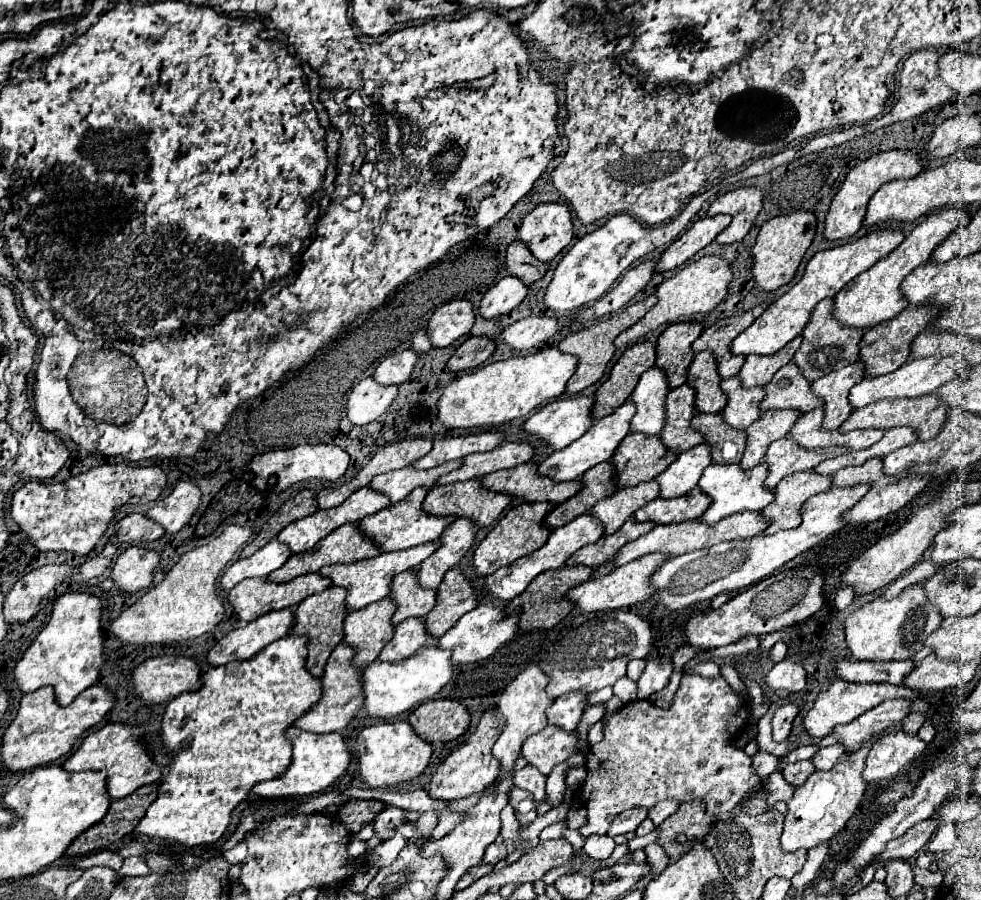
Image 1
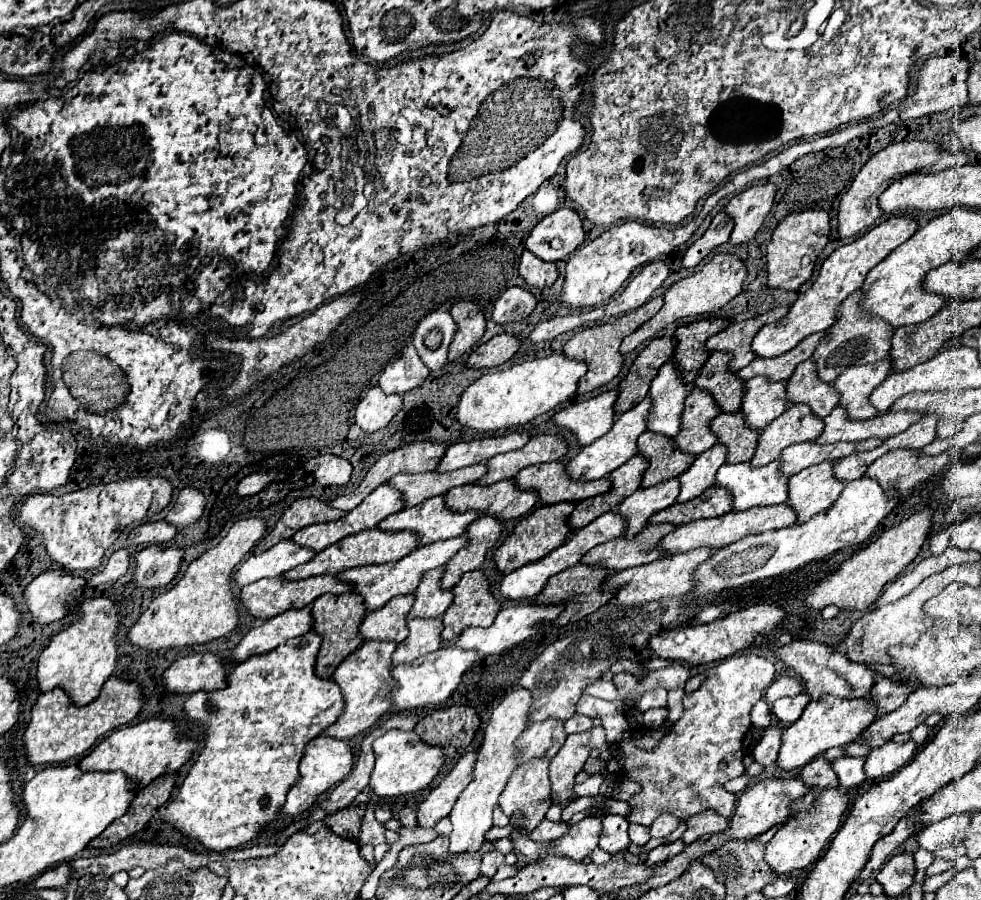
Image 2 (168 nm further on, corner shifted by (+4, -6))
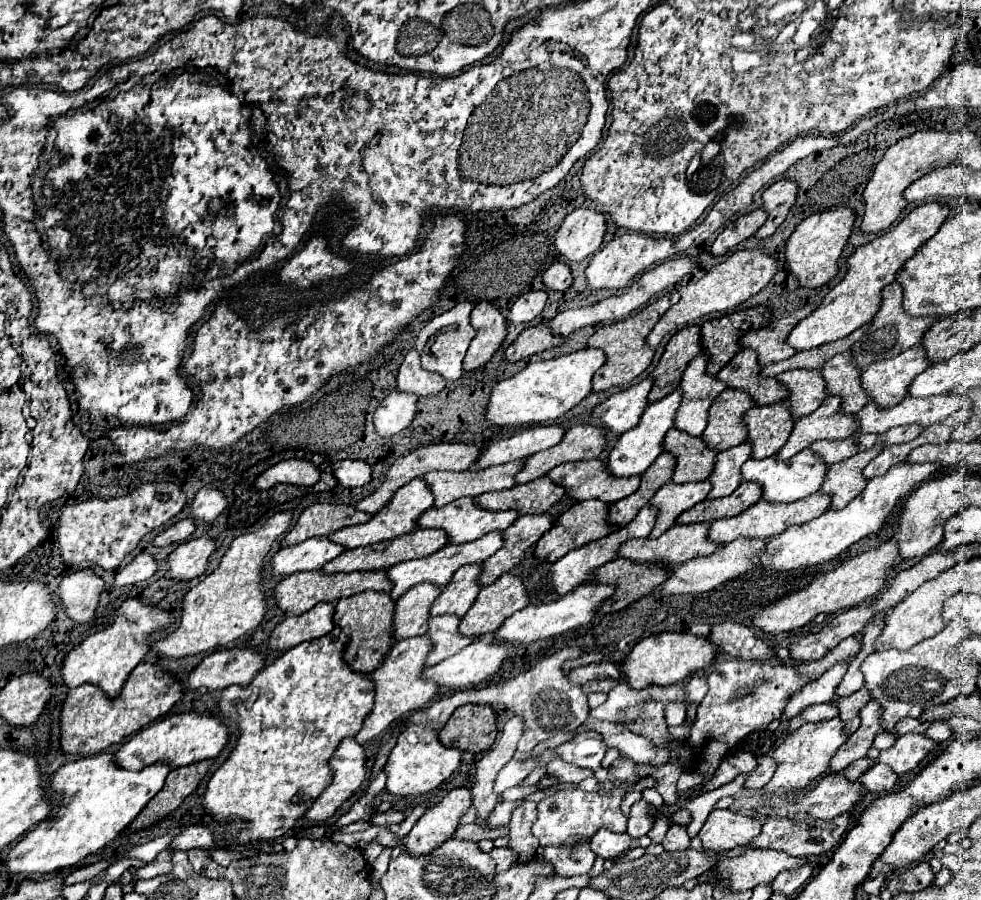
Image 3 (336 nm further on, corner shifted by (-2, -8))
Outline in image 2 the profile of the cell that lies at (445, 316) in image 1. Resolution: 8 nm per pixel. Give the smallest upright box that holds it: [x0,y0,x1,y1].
[448,301,486,361]

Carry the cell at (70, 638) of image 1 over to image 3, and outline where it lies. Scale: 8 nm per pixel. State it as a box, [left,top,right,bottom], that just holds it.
[62,599,172,699]

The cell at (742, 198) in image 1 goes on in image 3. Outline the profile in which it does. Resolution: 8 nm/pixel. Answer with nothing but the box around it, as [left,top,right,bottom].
[754,179,798,239]

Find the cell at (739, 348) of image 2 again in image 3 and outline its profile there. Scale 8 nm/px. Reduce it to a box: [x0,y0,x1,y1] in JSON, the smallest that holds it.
[740,305,816,365]

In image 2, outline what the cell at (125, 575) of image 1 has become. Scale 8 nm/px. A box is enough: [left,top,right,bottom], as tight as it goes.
[134,547,184,587]

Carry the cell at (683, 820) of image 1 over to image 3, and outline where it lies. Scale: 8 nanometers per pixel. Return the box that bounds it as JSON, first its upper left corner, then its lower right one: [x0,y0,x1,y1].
[698,809,762,851]

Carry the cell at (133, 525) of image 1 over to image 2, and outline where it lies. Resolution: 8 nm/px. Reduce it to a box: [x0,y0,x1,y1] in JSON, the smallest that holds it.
[128,521,178,545]

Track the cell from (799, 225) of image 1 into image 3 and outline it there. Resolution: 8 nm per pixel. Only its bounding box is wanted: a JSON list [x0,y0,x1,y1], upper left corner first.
[784,207,854,289]

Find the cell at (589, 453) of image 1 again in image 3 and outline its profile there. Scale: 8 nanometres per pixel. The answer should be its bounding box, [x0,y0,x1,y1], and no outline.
[606,391,682,477]

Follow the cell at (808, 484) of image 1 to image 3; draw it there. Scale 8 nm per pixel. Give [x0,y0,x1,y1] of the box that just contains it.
[820,445,884,509]

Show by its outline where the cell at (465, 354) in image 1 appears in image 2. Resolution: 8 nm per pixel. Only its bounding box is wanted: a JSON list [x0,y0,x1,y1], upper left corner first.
[468,335,522,367]

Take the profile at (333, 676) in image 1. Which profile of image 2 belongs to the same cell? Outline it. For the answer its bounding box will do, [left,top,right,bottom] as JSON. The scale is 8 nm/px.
[324,641,398,739]

